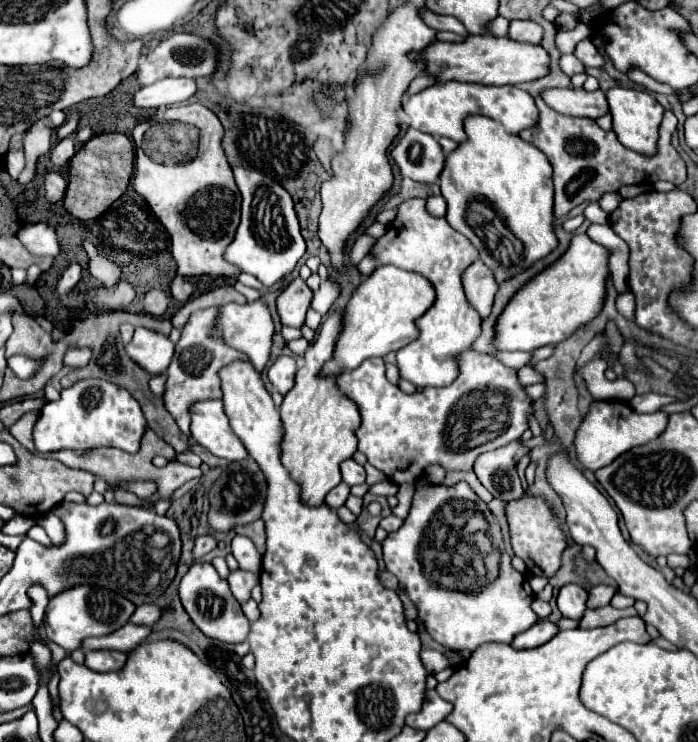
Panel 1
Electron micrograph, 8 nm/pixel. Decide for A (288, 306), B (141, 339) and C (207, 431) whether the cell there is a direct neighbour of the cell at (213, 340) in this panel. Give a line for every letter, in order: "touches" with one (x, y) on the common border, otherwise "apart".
A: apart
B: touches (171, 359)
C: touches (189, 414)

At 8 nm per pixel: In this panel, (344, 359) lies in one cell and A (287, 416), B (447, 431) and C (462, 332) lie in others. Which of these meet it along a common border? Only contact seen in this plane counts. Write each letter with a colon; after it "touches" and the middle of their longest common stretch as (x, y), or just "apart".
A: touches (332, 351)
B: touches (360, 364)
C: touches (426, 309)

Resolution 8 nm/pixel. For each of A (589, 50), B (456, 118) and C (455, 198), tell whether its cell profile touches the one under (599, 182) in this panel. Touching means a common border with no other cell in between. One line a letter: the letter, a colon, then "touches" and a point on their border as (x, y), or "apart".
A: apart
B: touches (530, 125)
C: touches (537, 147)

